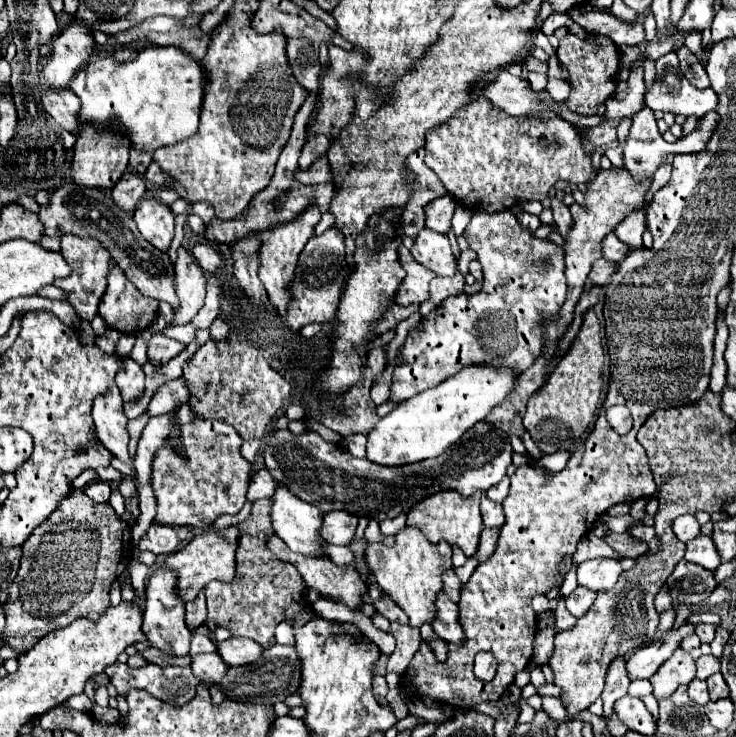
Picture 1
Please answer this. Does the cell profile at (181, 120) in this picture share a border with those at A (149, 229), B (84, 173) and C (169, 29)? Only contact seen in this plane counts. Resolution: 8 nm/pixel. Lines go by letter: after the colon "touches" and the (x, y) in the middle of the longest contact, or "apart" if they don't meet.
A: apart
B: touches (107, 129)
C: touches (177, 47)

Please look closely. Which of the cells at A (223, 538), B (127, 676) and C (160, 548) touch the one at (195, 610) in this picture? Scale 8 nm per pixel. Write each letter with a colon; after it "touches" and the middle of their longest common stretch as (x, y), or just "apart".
A: touches (194, 598)
B: apart
C: apart

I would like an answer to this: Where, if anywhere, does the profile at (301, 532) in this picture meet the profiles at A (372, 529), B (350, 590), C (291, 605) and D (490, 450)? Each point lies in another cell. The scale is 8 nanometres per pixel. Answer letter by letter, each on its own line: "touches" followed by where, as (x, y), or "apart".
A: apart
B: touches (295, 551)
C: touches (270, 516)
D: touches (300, 498)

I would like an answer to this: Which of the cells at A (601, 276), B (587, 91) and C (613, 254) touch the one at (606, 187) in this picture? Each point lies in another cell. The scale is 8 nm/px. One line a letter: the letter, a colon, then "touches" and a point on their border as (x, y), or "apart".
A: touches (592, 264)
B: apart
C: touches (602, 242)

